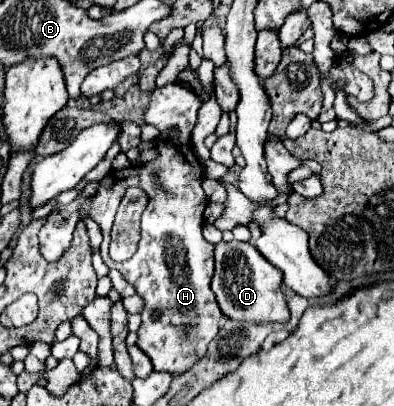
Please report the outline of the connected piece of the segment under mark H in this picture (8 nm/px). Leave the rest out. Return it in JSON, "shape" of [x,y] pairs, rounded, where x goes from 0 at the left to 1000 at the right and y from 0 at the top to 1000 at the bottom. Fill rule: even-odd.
{"shape":[[[459,207],[393,217],[383,256],[368,276],[368,300],[409,320],[409,335],[393,350],[404,384],[388,399],[358,409],[282,419],[256,443],[226,517],[226,532],[246,542],[261,567],[256,631],[266,650],[277,660],[297,660],[368,739],[348,852],[383,882],[398,916],[429,916],[439,926],[459,926],[520,877],[530,842],[556,818],[556,783],[566,778],[530,709],[541,680],[541,601],[525,596],[510,576],[515,517],[530,493],[510,463],[510,399],[480,360],[505,261],[510,246]],[[434,310],[454,315],[454,335],[424,330]],[[327,458],[363,463],[378,483],[378,502],[358,537],[358,596],[338,635],[322,645],[287,645],[277,635],[277,571]],[[388,768],[404,768],[404,788],[388,783]]]}

